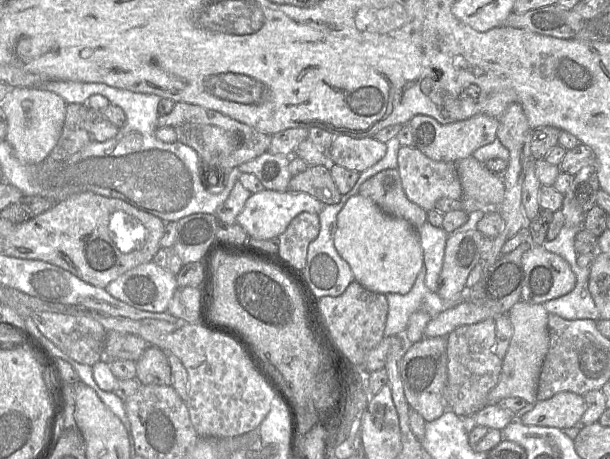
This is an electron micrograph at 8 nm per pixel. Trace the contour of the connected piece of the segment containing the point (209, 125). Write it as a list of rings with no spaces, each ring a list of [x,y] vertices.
[[[176,102],[172,111],[166,115],[161,115],[157,120],[157,127],[172,127],[177,135],[177,141],[194,149],[202,162],[202,168],[209,170],[209,166],[217,167],[221,172],[224,172],[224,177],[227,178],[228,173],[232,168],[238,167],[242,163],[248,162],[261,154],[267,152],[271,136],[261,133],[254,128],[230,118],[218,111],[202,107],[200,105],[187,102]]]

